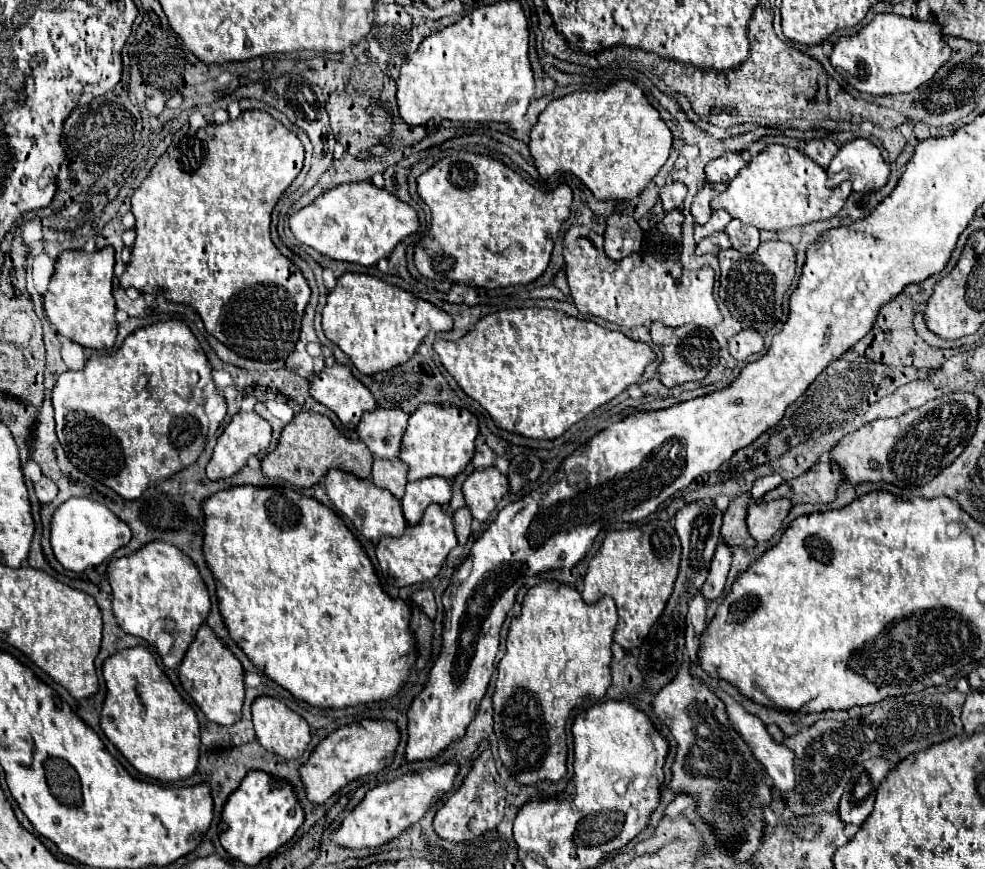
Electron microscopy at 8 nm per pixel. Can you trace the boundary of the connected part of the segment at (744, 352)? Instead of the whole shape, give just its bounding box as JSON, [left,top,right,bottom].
[729,329,763,361]

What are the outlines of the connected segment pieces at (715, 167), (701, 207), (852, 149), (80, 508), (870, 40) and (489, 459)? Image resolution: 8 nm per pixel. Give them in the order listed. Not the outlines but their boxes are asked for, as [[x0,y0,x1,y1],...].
[[705,153,747,183],[691,185,713,225],[827,139,889,193],[51,499,131,573],[831,13,951,95],[473,443,495,469]]

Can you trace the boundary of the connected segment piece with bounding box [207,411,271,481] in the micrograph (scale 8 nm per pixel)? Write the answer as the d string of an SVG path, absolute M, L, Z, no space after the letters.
M237 411L233 415L233 419L229 421L229 425L225 427L225 431L221 433L221 437L217 439L217 445L213 449L213 457L207 465L207 477L211 481L217 481L217 479L225 479L225 477L235 475L243 465L247 465L247 457L257 455L263 449L267 449L269 441L271 441L271 425L263 417L259 417L255 411Z

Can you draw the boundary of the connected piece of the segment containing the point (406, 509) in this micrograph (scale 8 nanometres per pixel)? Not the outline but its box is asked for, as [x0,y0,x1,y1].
[401,477,451,525]

